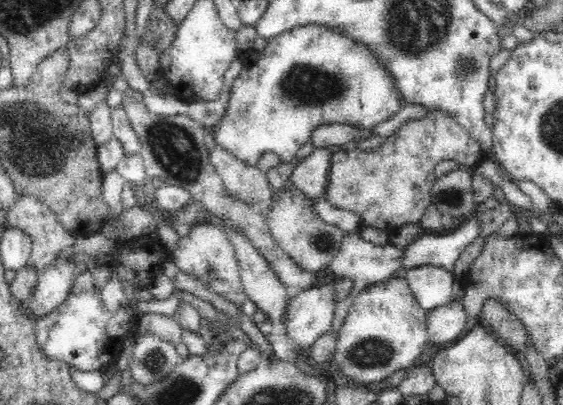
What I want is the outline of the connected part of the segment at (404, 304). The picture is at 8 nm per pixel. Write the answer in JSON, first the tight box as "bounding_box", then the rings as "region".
{"bounding_box":[333,276,427,386],"region":[[[394,276],[372,284],[360,292],[348,308],[333,352],[333,366],[342,378],[354,380],[359,386],[382,382],[396,373],[403,374],[424,352],[427,343],[426,314],[415,302],[405,278]]]}

